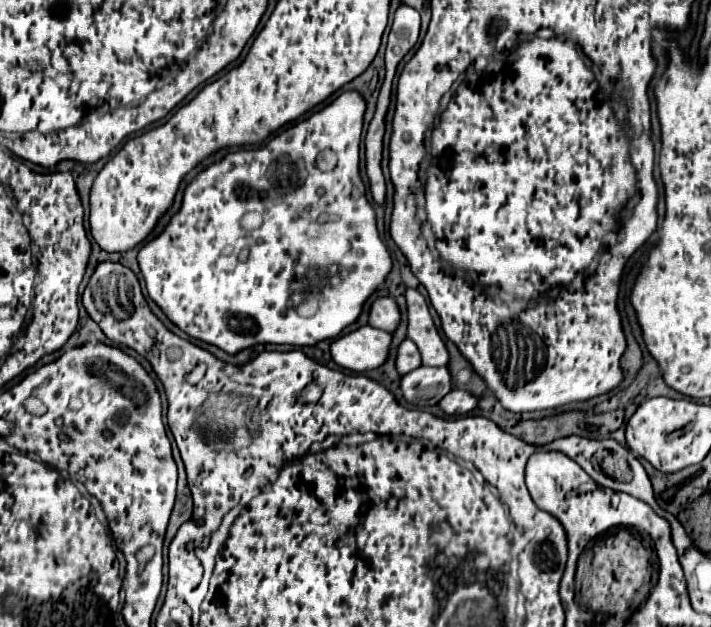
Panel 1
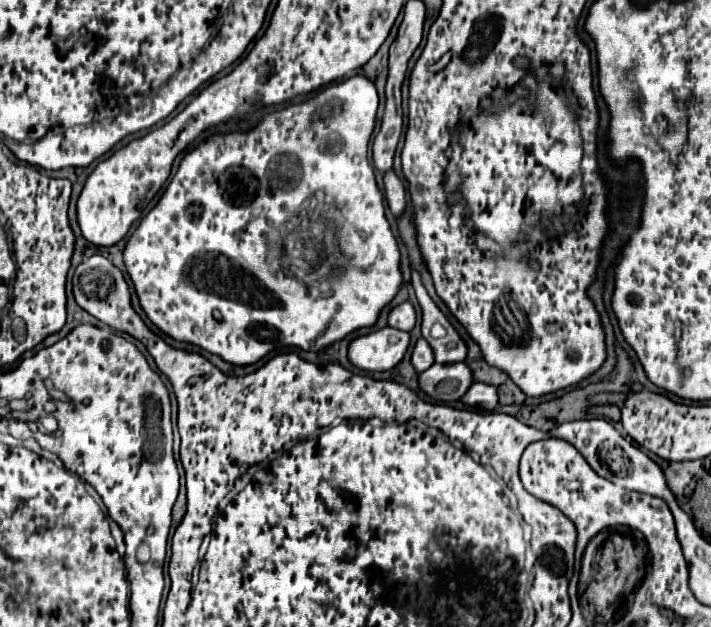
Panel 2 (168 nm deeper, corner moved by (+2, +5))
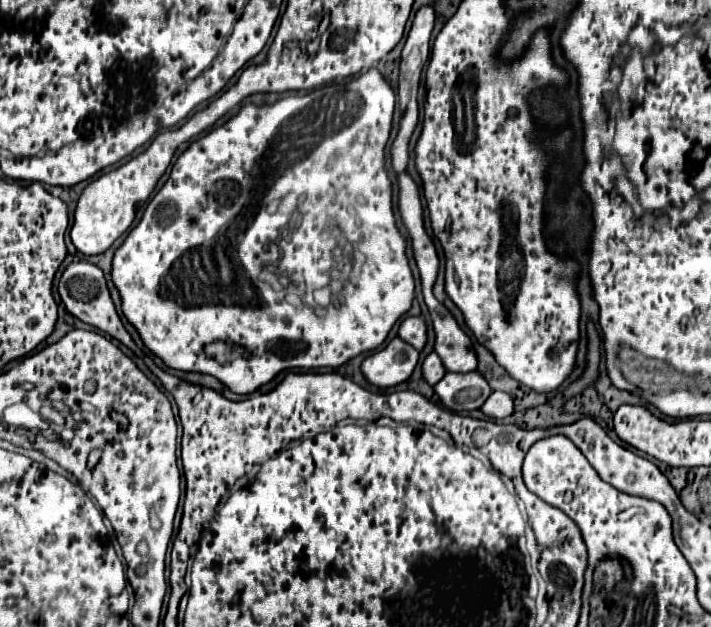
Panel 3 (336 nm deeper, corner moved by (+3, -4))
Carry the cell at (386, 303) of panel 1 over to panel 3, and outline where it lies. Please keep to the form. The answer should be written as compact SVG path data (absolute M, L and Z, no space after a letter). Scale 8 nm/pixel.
M407 316L399 326L399 338L409 342L417 350L423 350L425 340L427 340L425 320L419 318L419 316Z

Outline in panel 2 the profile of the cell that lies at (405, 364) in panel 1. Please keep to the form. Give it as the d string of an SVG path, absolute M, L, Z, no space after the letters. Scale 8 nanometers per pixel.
M418 339L416 347L414 347L414 353L412 353L412 365L416 367L416 371L418 371L418 373L422 373L422 371L424 371L424 369L428 369L432 363L434 363L432 347L428 345L428 341Z

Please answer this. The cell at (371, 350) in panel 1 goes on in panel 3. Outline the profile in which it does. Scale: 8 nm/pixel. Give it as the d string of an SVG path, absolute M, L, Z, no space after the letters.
M393 338L385 348L369 354L363 360L361 370L371 384L389 388L405 382L411 376L417 360L419 352L413 346L401 338Z

